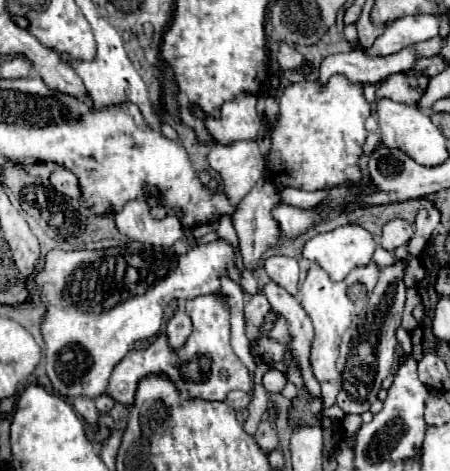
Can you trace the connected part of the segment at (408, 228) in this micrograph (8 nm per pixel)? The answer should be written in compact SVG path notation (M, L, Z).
M393 218L391 222L387 222L383 226L381 246L391 252L399 246L407 246L411 236L413 236L413 224L409 224L407 220L401 220L401 218Z

